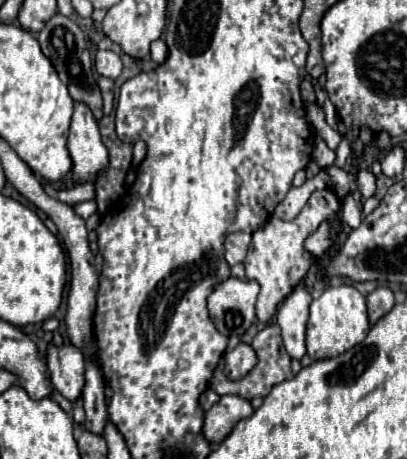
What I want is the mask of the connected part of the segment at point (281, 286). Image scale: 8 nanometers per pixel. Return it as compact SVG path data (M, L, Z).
M313 192L309 202L305 204L305 208L301 210L301 214L287 222L287 220L279 220L277 216L271 216L263 228L253 232L253 240L249 244L247 250L247 258L245 258L245 270L247 270L247 278L249 280L257 280L261 286L259 292L259 300L257 300L257 318L261 322L267 322L277 306L285 300L285 296L291 292L291 288L309 272L311 268L311 252L305 250L305 240L311 236L311 232L315 232L323 222L331 222L335 224L339 220L341 208L339 208L339 200L335 198L335 194L327 194L325 192Z

